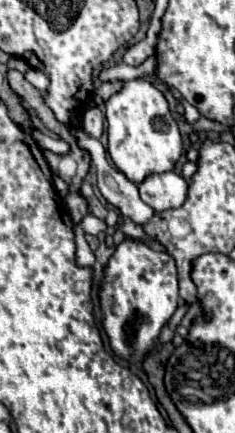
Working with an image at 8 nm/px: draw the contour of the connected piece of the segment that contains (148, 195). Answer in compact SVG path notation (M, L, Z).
M164 172L156 176L148 176L142 184L138 184L140 198L152 206L156 212L164 212L170 208L178 208L186 202L188 182L176 172Z

